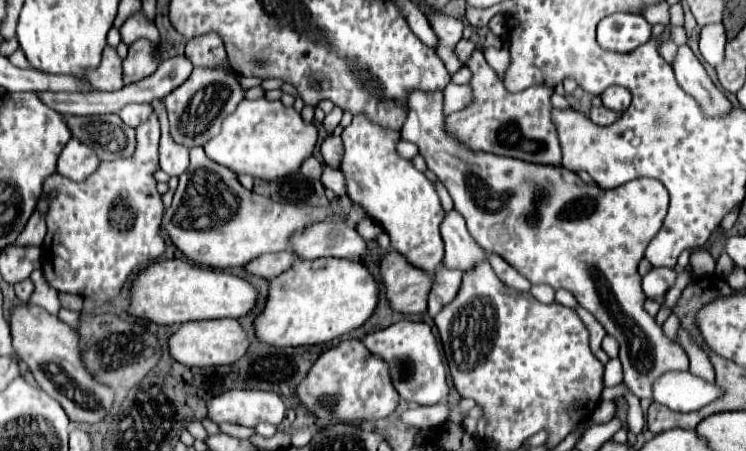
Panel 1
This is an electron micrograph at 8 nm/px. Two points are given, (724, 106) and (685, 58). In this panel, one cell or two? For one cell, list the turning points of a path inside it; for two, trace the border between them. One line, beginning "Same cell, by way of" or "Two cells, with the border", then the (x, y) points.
Same cell, by way of (717, 98)

